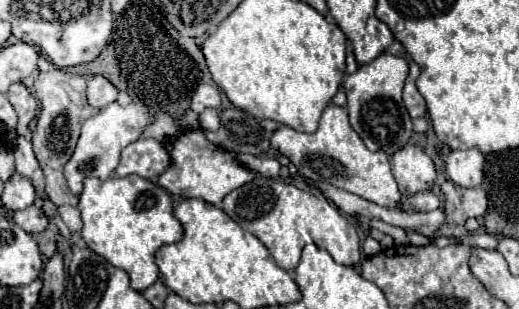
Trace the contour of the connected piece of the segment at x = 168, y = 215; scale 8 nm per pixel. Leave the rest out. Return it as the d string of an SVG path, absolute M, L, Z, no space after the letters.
M136 174L108 180L84 178L78 208L84 222L80 234L88 248L104 256L112 266L124 268L130 276L130 286L138 292L152 286L160 276L154 262L156 250L182 238L182 224L172 214L170 194L158 184Z

